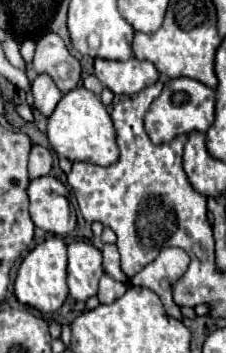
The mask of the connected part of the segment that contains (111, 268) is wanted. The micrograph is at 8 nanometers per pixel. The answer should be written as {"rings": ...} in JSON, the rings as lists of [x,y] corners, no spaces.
{"rings":[[[116,244],[103,246],[103,270],[115,280],[127,280],[127,276],[121,272],[120,254]]]}

